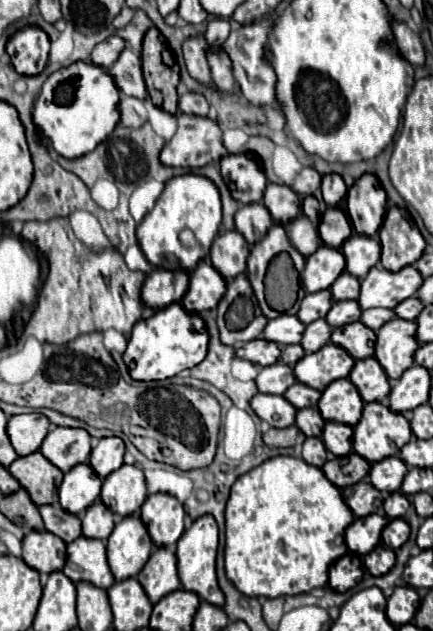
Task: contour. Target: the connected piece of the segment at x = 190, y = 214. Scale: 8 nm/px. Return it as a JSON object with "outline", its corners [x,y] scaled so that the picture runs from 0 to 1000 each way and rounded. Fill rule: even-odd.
{"outline":[[[430,274],[383,287],[383,296],[365,312],[356,331],[314,360],[314,372],[337,410],[356,423],[374,423],[393,429],[416,429],[416,426],[439,429],[453,423],[457,414],[480,410],[480,398],[503,369],[508,353],[513,353],[513,325],[508,325],[503,296],[467,277]],[[425,360],[439,360],[453,372],[448,395],[425,395],[411,382],[411,369]]]}

